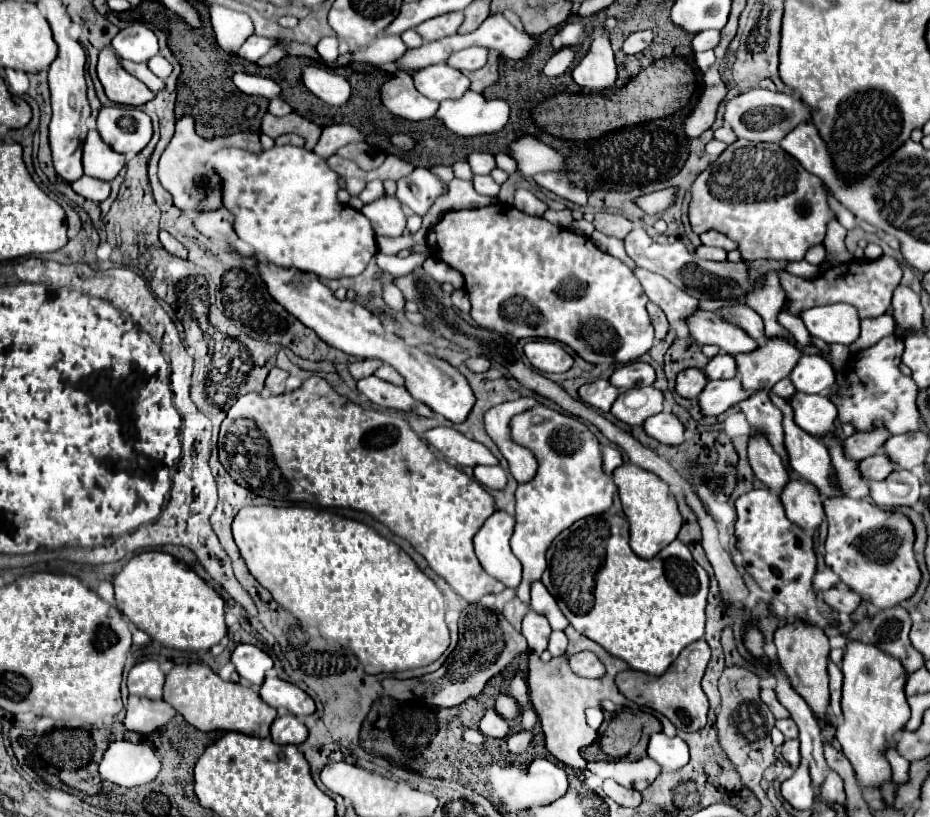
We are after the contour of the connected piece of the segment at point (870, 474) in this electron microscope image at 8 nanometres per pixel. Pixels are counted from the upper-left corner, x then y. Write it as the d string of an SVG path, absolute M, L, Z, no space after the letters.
M882 452L858 462L858 472L860 472L862 480L866 480L866 482L884 480L892 470L894 470L892 462L888 462L888 458L884 458Z

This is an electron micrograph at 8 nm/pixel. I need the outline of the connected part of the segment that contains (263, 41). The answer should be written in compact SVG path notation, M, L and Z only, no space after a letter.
M252 34L252 36L240 46L238 56L256 62L260 56L264 56L264 54L270 50L272 44L274 44L274 40L270 40L270 38L262 38L262 36L254 36L254 34Z

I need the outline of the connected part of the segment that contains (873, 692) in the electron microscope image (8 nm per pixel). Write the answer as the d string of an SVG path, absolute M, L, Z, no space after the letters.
M850 640L844 648L844 658L840 662L844 676L842 684L842 720L836 728L836 738L842 752L852 762L856 778L862 788L878 788L884 780L890 780L890 764L884 758L884 750L894 746L894 736L904 728L910 718L910 706L906 702L906 670L898 658L890 658L884 650L864 644L860 640Z

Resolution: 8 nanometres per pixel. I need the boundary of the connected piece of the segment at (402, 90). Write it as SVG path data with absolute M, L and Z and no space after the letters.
M396 72L382 88L380 100L388 112L398 118L420 122L436 116L438 104L424 98L412 84L412 76L408 72Z

